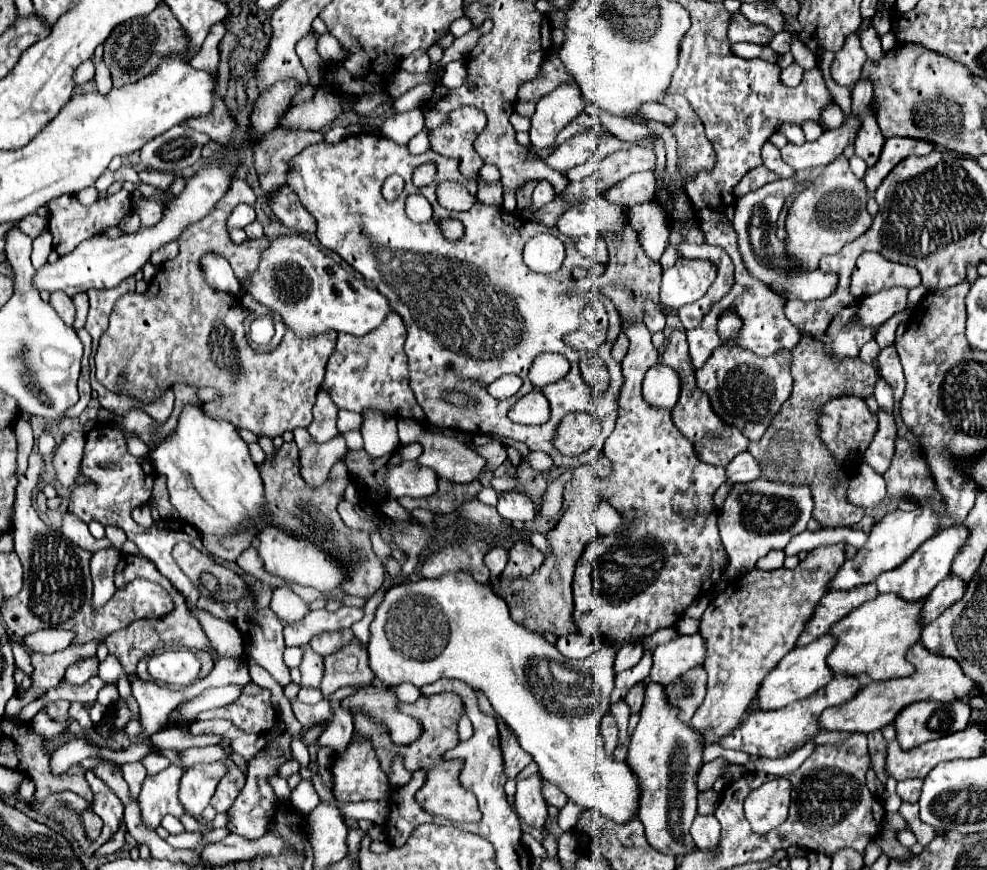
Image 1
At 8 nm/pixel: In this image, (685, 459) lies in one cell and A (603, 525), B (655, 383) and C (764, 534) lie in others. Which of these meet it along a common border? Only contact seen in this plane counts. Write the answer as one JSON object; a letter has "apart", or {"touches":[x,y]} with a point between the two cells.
{"A":{"touches":[621,519]},"B":{"touches":[642,395]},"C":{"touches":[724,547]}}

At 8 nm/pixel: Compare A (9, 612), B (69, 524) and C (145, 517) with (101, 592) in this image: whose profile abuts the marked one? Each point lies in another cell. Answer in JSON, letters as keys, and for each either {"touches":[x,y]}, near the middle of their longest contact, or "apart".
{"A":{"touches":[91,588]},"B":{"touches":[102,548]},"C":"apart"}

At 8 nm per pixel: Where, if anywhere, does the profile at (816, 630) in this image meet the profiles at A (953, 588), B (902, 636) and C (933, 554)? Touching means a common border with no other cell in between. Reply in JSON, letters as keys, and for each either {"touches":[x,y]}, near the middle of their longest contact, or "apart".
{"A":"apart","B":{"touches":[852,611]},"C":{"touches":[876,587]}}

